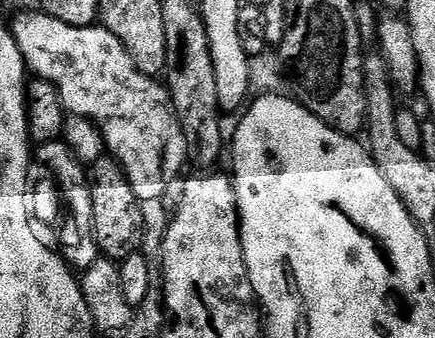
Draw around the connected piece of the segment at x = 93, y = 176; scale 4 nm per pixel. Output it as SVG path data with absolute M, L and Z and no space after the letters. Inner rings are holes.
M104 156L90 163L85 174L89 187L89 205L99 253L104 258L122 260L131 254L140 253L143 244L143 217L139 207L139 197L129 184L123 165L116 158Z

